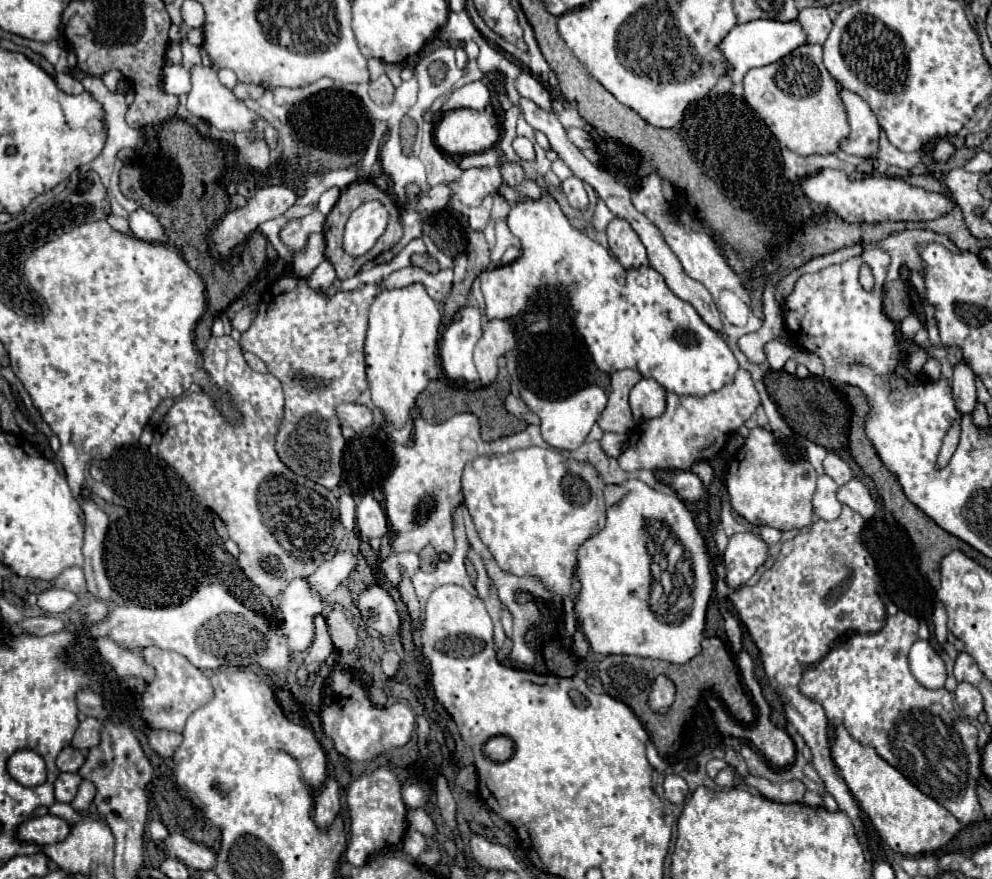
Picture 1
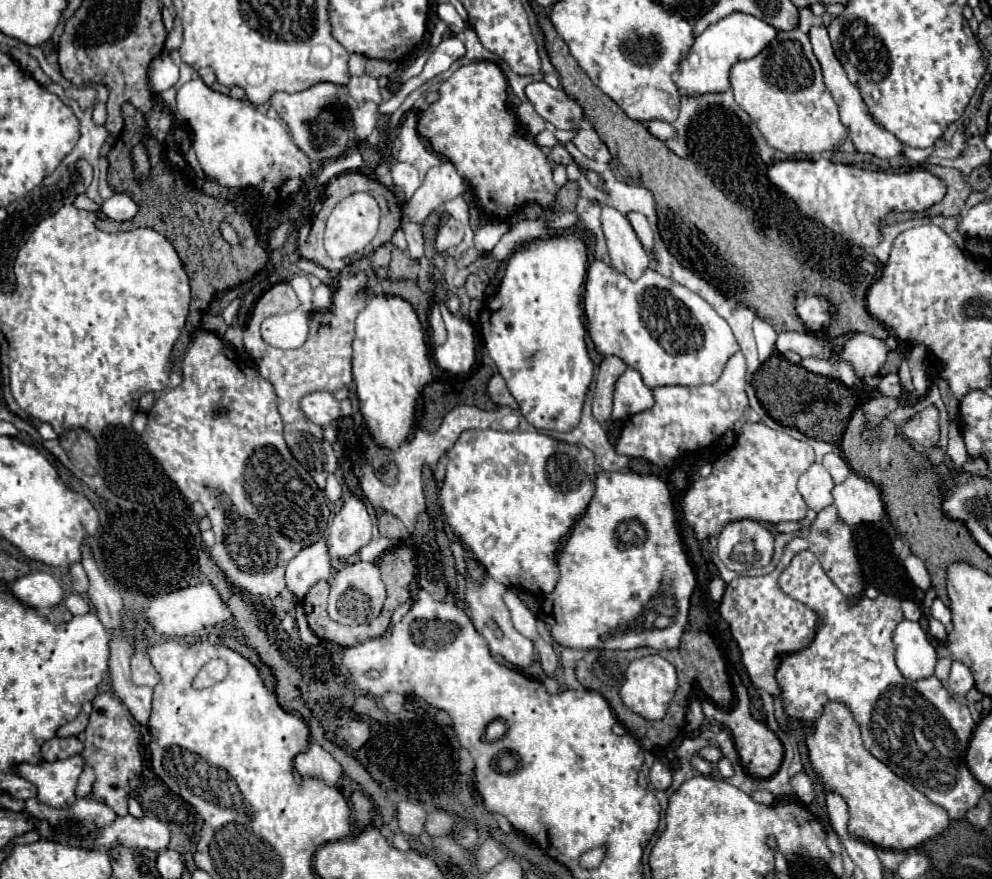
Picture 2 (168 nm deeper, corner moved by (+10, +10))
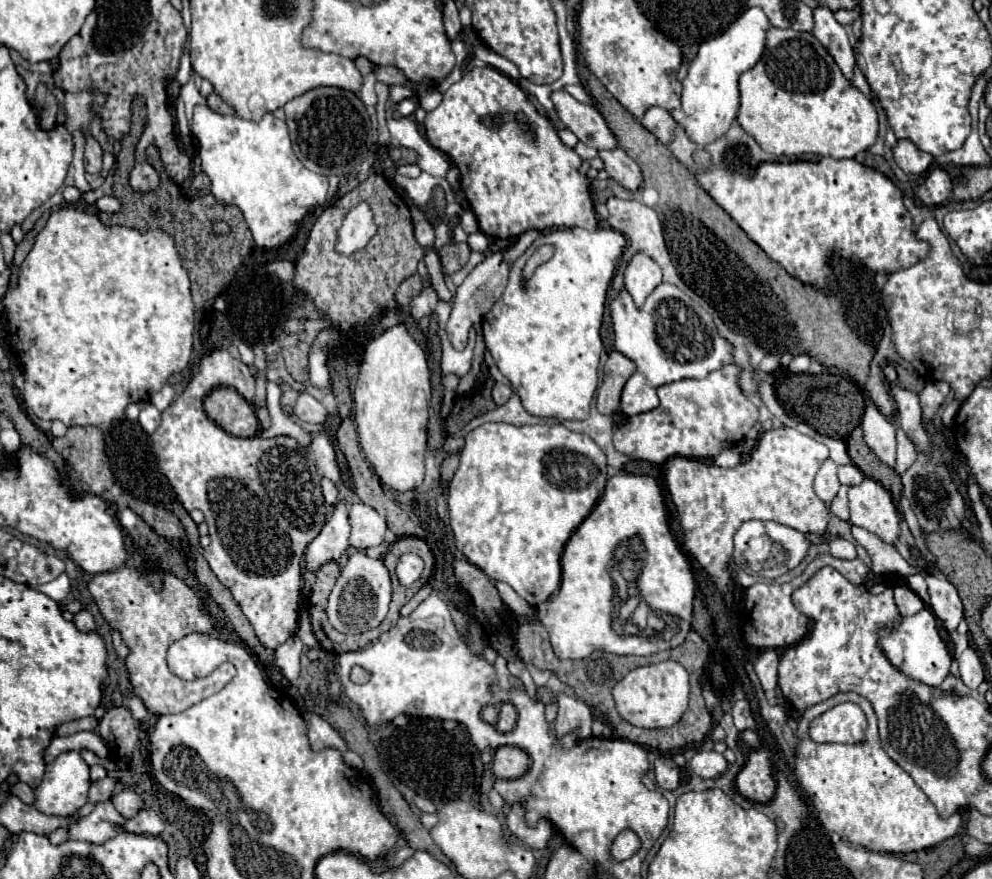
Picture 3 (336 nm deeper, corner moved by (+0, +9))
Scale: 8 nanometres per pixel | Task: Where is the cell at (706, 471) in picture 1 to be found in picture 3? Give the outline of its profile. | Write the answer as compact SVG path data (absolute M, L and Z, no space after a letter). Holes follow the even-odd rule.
M729 447L729 449L725 449L725 451L721 451L715 459L713 459L713 463L717 465L717 467L735 467L737 463L741 461L741 453L735 449L735 447Z

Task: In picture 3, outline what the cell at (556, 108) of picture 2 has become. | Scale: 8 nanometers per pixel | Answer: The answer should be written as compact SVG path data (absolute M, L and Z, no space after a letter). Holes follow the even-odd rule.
M559 89L551 93L551 101L563 125L571 129L579 141L595 149L613 149L617 147L615 135L609 131L601 113L587 103L577 101L567 91Z

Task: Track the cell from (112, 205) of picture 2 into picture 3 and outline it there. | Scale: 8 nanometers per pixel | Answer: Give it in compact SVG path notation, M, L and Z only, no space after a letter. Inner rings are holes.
M101 197L97 199L95 205L99 211L105 211L105 213L115 213L121 209L121 201L117 197Z

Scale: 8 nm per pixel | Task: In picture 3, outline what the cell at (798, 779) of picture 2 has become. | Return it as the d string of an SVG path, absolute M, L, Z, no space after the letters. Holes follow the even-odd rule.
M837 693L835 697L813 705L799 719L797 733L801 745L797 747L795 767L801 791L809 799L811 813L829 831L841 835L841 839L861 845L877 853L911 853L929 849L947 837L953 837L961 825L961 815L953 813L943 819L923 789L881 749L877 735L877 717L867 699L857 693ZM851 701L865 709L869 727L865 731L865 743L841 745L841 743L815 743L809 737L809 725L815 717L827 709Z

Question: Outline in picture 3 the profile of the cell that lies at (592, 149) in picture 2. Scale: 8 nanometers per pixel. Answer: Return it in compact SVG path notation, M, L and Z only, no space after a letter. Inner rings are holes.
M615 147L611 151L603 149L603 151L599 151L599 157L603 159L605 171L609 173L609 177L619 181L625 189L635 191L641 185L643 177L641 177L639 165L621 147Z

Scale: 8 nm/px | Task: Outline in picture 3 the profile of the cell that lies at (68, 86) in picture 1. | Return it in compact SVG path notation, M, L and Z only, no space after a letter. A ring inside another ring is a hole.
M87 133L87 147L85 147L85 171L87 173L99 173L101 171L101 147L93 139L91 133Z

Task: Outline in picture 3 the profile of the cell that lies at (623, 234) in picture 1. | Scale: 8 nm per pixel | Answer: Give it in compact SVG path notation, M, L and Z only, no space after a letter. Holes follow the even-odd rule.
M643 251L635 253L625 269L625 287L641 307L645 297L661 283L661 267Z

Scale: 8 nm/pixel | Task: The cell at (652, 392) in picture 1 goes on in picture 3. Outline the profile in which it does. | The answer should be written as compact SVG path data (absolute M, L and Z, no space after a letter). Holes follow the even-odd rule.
M633 373L623 387L621 411L625 415L639 415L645 411L653 411L657 405L657 391L647 383L647 379L641 373Z

